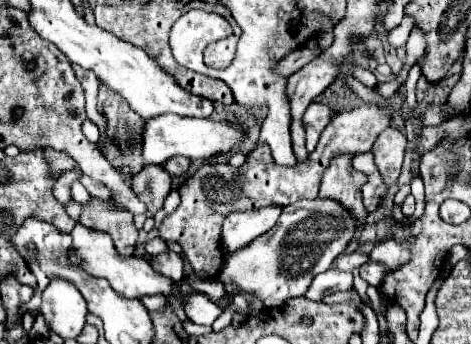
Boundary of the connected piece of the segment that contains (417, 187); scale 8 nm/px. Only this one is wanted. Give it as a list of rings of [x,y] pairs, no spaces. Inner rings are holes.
[[[417,177],[417,179],[413,179],[413,181],[411,181],[411,193],[413,193],[415,201],[417,201],[417,211],[414,212],[411,218],[408,218],[409,223],[419,219],[423,215],[425,197],[423,197],[423,183],[421,183],[421,177]]]

